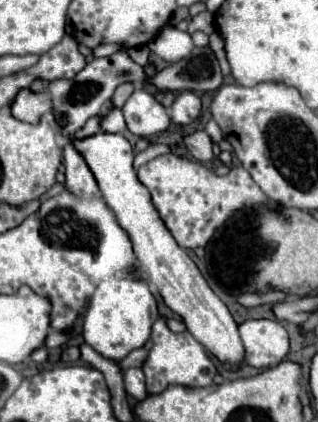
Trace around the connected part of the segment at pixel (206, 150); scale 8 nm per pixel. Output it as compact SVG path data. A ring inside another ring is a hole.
M196 131L192 135L188 135L184 139L188 151L192 153L192 157L200 163L210 163L214 161L214 153L212 153L212 141L208 137L206 131Z

